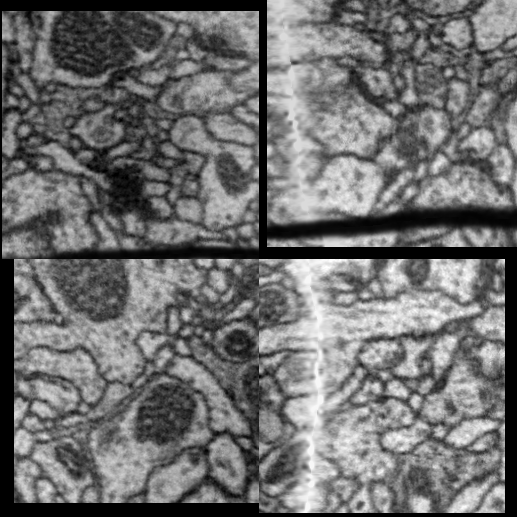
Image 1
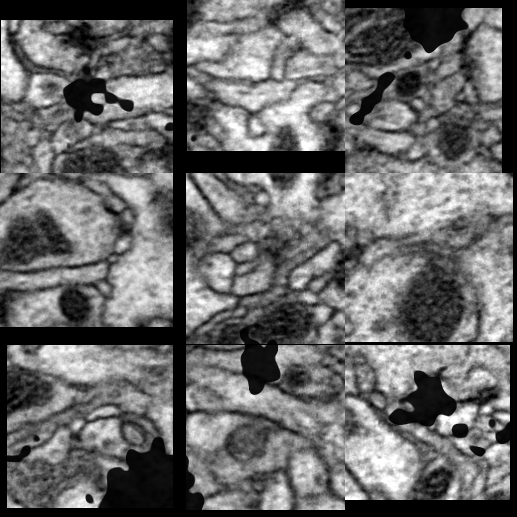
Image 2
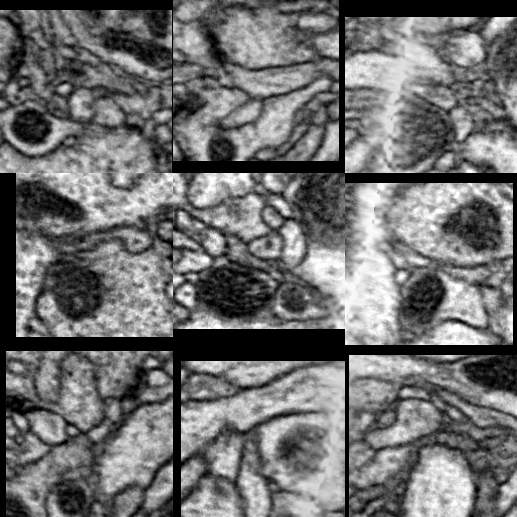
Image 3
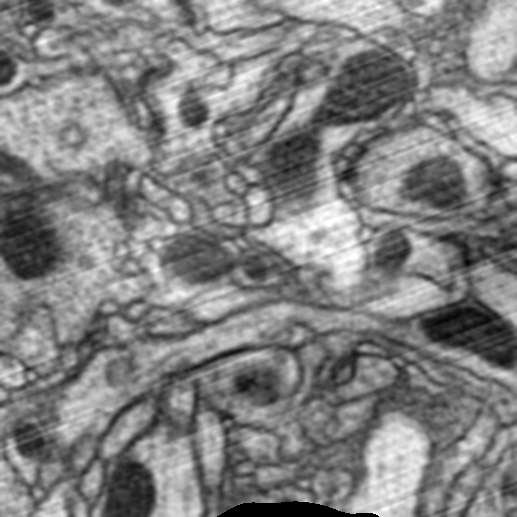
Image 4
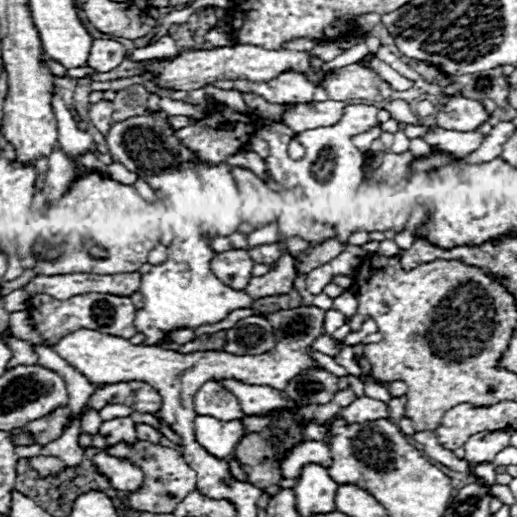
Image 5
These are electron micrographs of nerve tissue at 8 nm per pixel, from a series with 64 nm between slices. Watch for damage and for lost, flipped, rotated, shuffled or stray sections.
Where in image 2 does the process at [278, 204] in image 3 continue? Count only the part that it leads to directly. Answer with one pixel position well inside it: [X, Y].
[224, 244]

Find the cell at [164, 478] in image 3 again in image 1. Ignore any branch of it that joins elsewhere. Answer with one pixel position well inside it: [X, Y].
[167, 485]

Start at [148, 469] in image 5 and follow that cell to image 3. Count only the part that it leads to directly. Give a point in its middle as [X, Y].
[361, 453]

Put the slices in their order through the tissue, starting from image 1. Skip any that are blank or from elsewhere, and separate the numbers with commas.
1, 5, 2, 4, 3

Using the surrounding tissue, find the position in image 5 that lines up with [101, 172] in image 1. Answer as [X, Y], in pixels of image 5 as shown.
[454, 156]

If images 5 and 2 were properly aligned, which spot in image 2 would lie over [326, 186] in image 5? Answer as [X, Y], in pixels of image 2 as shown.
[286, 182]

